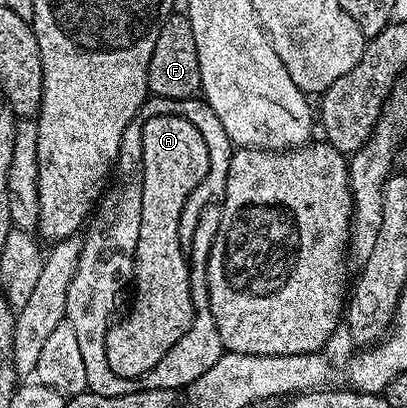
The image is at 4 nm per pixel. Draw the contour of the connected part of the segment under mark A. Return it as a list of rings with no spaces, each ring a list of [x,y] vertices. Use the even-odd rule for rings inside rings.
[[[151,116],[149,120],[144,121],[140,163],[142,165],[140,177],[142,222],[138,226],[136,264],[132,267],[136,293],[132,296],[132,309],[121,320],[119,317],[104,336],[104,353],[110,370],[114,370],[116,376],[127,380],[139,380],[151,368],[158,366],[158,362],[166,358],[166,350],[170,350],[170,346],[174,346],[174,342],[178,342],[178,338],[182,338],[182,334],[192,325],[196,307],[192,304],[190,261],[180,235],[180,219],[189,194],[206,178],[210,166],[210,154],[194,122],[181,116]]]

